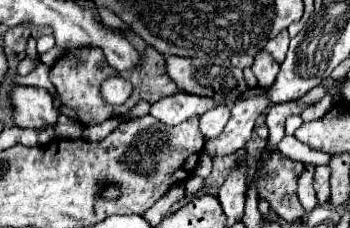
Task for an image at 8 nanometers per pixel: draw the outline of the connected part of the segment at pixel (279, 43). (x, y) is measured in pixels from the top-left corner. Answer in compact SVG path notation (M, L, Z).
M283 31L281 35L277 35L271 43L267 43L265 51L275 59L275 61L283 61L285 59L285 53L287 53L287 47L289 47L289 35L287 31Z

